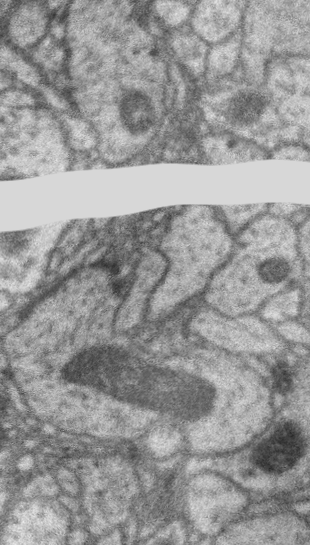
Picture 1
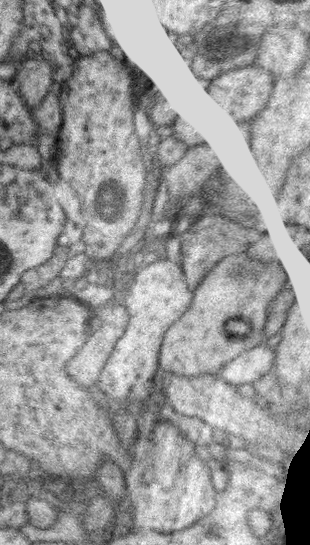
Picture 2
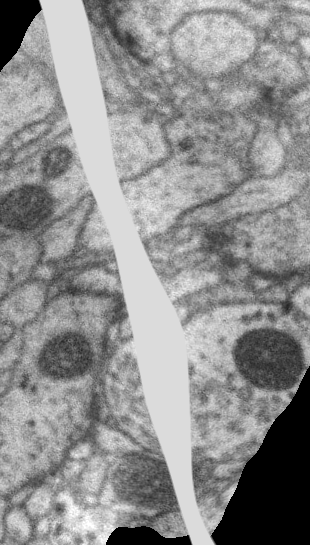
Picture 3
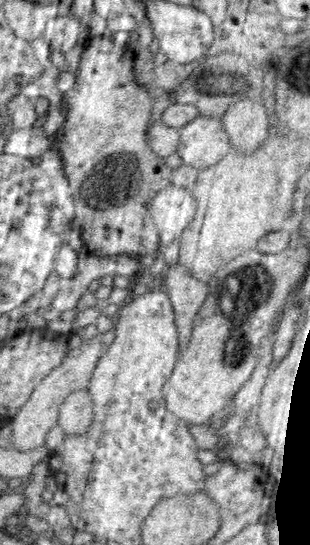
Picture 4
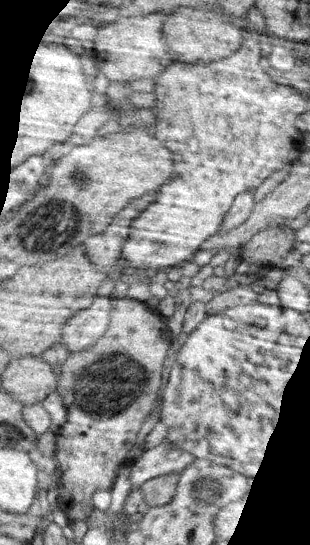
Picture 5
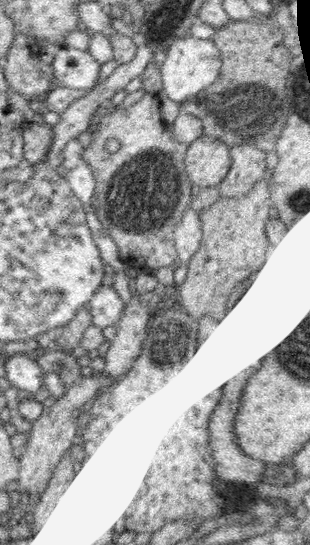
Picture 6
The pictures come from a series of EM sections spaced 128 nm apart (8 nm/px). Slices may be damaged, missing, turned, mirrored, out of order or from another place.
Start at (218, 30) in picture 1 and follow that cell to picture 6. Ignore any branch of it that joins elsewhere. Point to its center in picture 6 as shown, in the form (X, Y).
(207, 162)

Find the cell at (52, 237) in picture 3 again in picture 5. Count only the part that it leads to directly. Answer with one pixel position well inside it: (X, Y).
(103, 248)

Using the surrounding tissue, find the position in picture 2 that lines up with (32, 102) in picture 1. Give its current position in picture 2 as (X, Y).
(25, 173)

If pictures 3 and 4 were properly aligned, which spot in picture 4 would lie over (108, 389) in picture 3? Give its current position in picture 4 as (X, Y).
(51, 187)

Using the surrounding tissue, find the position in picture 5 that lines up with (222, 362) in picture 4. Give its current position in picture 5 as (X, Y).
(92, 177)

